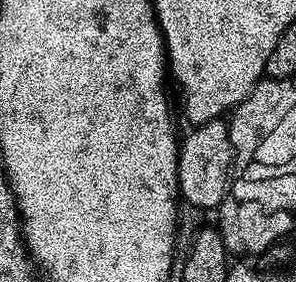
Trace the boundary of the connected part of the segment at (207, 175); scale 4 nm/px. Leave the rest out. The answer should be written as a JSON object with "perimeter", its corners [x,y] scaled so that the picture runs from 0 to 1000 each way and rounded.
{"perimeter":[[[720,422],[693,433],[679,447],[662,447],[645,461],[645,475],[615,493],[601,535],[598,578],[598,656],[601,684],[625,713],[659,738],[730,741],[757,713],[764,691],[777,684],[784,645],[784,606],[791,599],[791,532],[777,496],[770,436],[757,422]]]}

